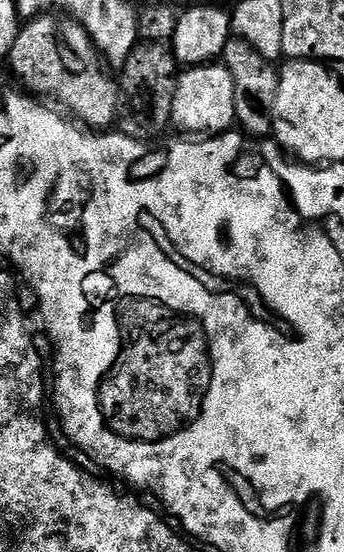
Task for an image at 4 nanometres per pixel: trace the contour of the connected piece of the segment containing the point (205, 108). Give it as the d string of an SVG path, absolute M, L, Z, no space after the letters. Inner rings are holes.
M211 63L187 68L179 72L177 83L170 116L175 130L183 129L186 135L221 135L235 128L236 87L225 65Z

